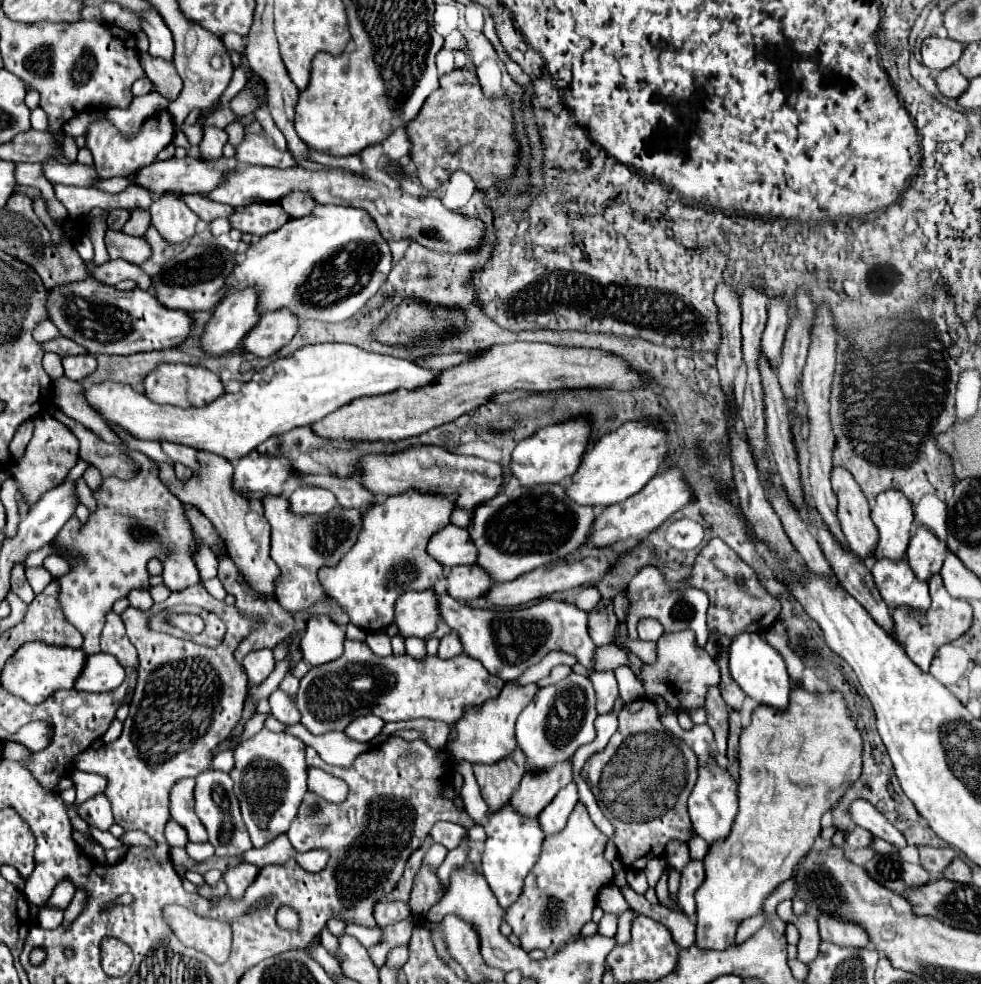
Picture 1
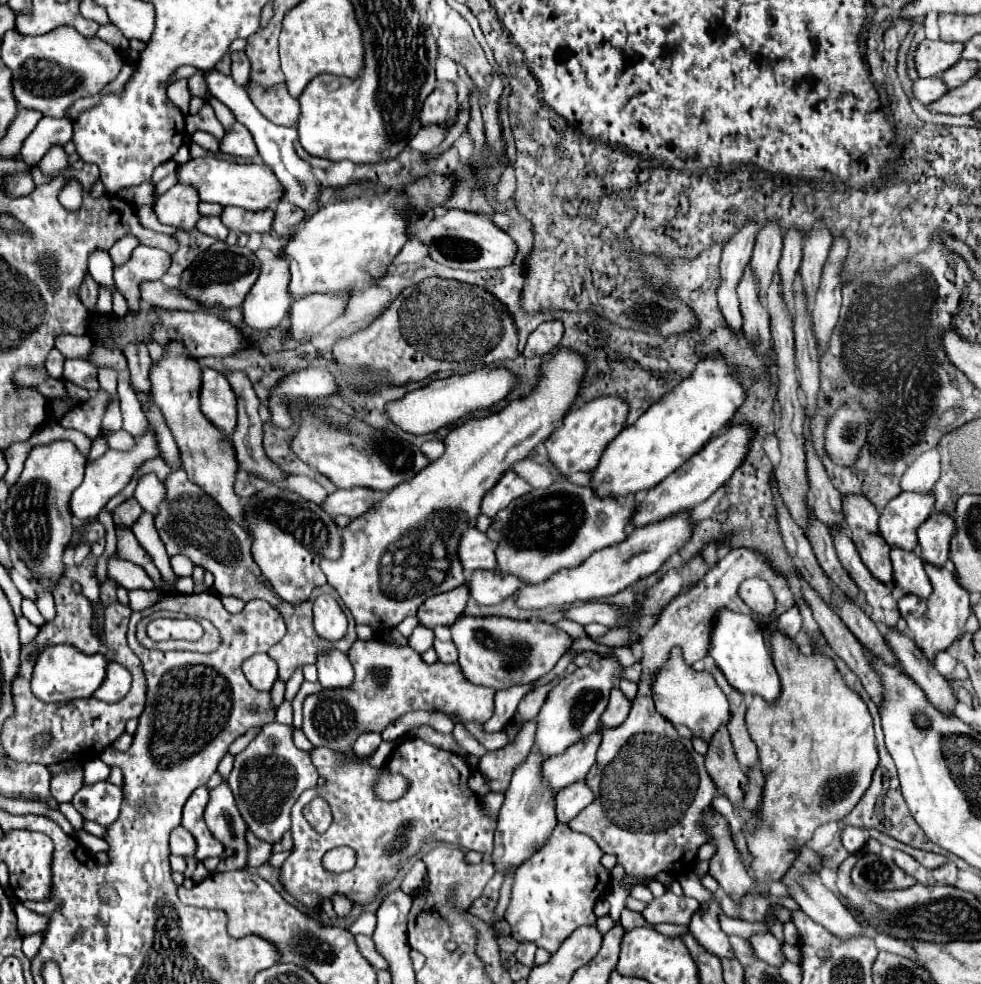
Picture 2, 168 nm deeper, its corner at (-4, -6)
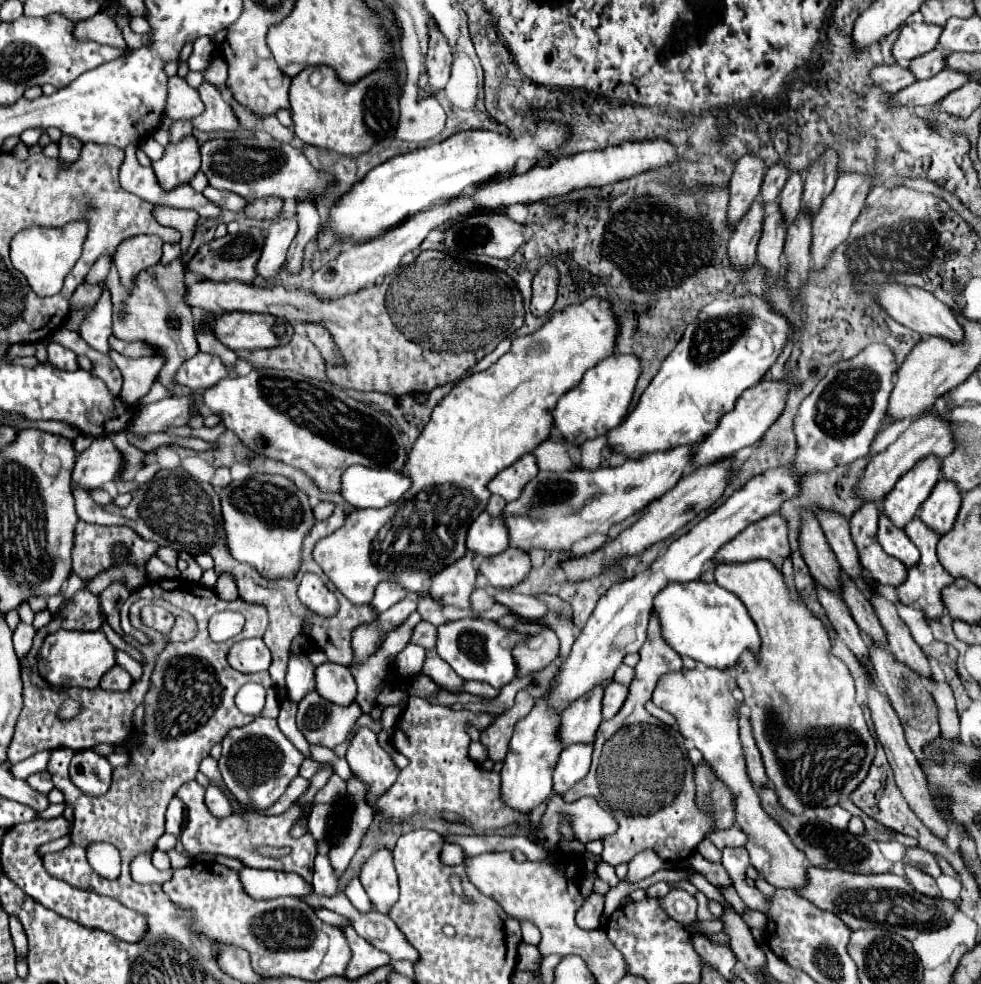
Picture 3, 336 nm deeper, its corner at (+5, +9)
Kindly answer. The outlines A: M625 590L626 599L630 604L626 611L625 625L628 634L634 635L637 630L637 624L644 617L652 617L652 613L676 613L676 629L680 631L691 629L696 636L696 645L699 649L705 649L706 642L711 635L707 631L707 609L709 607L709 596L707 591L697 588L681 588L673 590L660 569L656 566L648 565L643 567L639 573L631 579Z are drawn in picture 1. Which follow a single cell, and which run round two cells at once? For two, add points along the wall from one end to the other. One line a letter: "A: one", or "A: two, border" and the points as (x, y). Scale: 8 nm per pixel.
A: one

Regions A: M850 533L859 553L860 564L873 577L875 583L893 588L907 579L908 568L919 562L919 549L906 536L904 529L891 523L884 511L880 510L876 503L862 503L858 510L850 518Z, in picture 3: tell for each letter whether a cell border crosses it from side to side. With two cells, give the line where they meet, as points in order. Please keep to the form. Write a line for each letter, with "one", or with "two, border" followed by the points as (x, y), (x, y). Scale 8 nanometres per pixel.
A: two, border (879, 508), (877, 531), (875, 533), (877, 543), (889, 555), (897, 558), (907, 569)

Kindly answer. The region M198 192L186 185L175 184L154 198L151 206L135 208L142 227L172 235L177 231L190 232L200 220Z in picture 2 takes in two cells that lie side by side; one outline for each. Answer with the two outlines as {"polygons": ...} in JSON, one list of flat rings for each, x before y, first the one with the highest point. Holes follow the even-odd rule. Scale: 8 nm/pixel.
{"polygons":[[[175,184,154,198,152,204,160,223,175,227,177,231,190,232,200,220,198,192,186,185]],[[152,205,135,208,135,213,136,216,138,216,139,223,142,227,167,235,172,235,177,232,175,227,166,226,163,225,163,223,160,223]]]}

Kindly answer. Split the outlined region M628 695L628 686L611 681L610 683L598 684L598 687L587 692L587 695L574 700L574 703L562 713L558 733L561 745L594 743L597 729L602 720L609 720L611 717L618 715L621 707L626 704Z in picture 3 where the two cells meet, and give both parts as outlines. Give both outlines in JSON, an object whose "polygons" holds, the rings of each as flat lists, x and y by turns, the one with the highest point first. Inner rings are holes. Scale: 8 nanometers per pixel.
{"polygons":[[[611,681,606,683,604,696,602,700,602,718,609,720,615,717,621,710,621,707,626,704,629,695,628,686]],[[606,683,598,684,587,695,574,700,562,713,559,725,561,745,594,743,602,718,602,700]]]}

